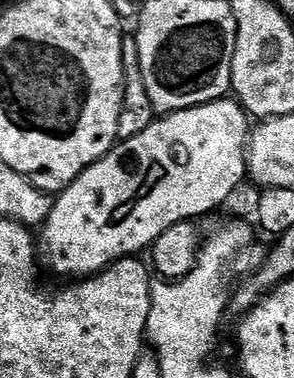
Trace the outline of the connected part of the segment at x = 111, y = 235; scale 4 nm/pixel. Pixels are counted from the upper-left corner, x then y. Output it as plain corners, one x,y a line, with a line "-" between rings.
226,96
202,106
187,108
174,114
158,117
150,126
143,128
143,132
139,132
139,136
131,136
131,140
127,140
126,142
118,141
117,145
109,153
102,156
95,164
87,167
68,188
56,195
53,207
51,208
51,216
45,221
43,227
43,233
45,233
43,254
44,257
45,254
49,257
50,268
55,273
62,274
65,280
84,280
92,275
101,273
101,271
113,265
114,262
118,262
120,258
132,258
140,255
142,253
140,250
144,250
144,252
148,251
153,243
159,240
173,225
178,225
180,222
198,220
197,218
203,217
204,214
209,214
212,210
219,209
240,188
241,181
246,181
250,133
250,115
246,114
240,102

